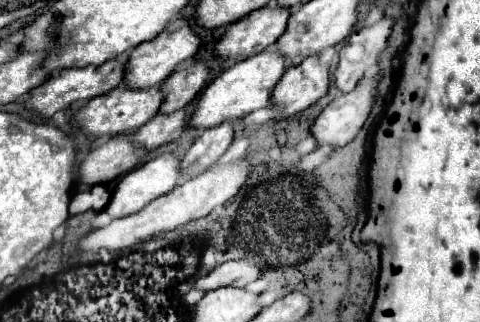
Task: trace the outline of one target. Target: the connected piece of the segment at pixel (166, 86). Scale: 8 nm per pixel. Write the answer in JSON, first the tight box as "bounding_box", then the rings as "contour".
{"bounding_box":[160,60,210,114],"contour":[[[196,60],[188,62],[184,68],[170,74],[160,84],[160,90],[164,92],[164,104],[160,112],[168,114],[190,104],[208,84],[208,78],[210,78],[210,66],[206,62],[196,62]]]}

